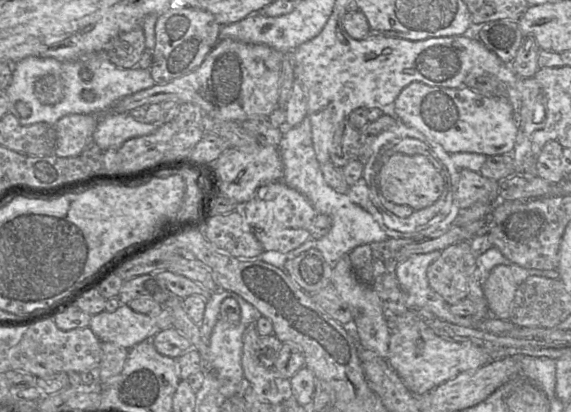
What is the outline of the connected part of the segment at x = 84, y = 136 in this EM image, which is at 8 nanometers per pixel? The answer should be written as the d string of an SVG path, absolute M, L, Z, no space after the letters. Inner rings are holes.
M70 114L54 125L58 157L76 157L92 142L92 136L99 122L99 116L92 114Z

